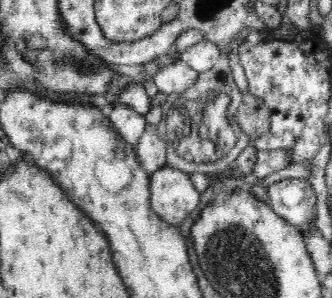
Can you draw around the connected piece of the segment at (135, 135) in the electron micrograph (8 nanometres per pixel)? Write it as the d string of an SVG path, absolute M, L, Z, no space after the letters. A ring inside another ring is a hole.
M117 103L111 110L109 119L122 140L136 147L147 125L145 115L138 114L129 105Z

